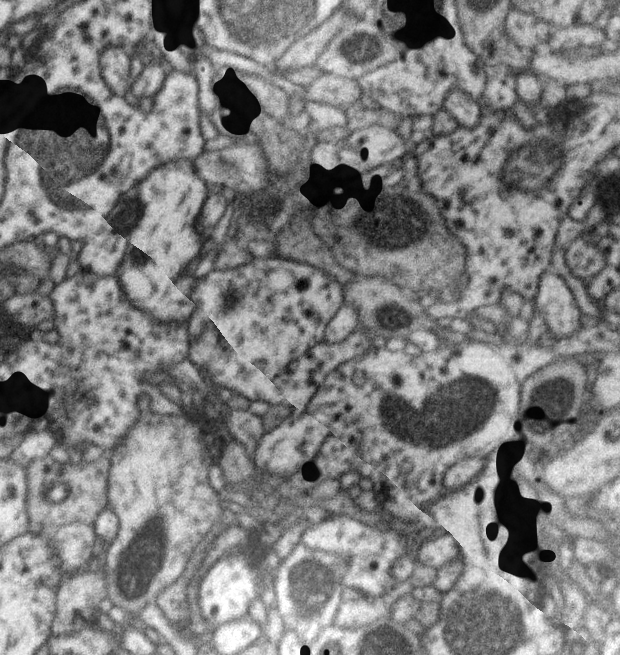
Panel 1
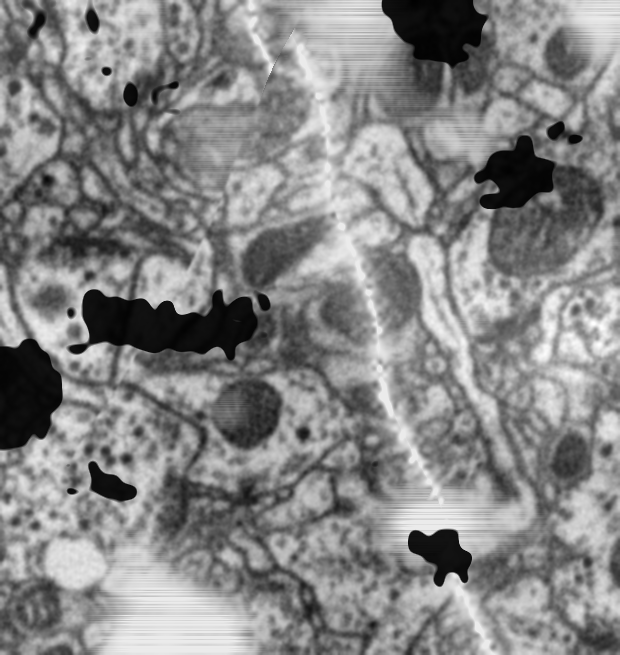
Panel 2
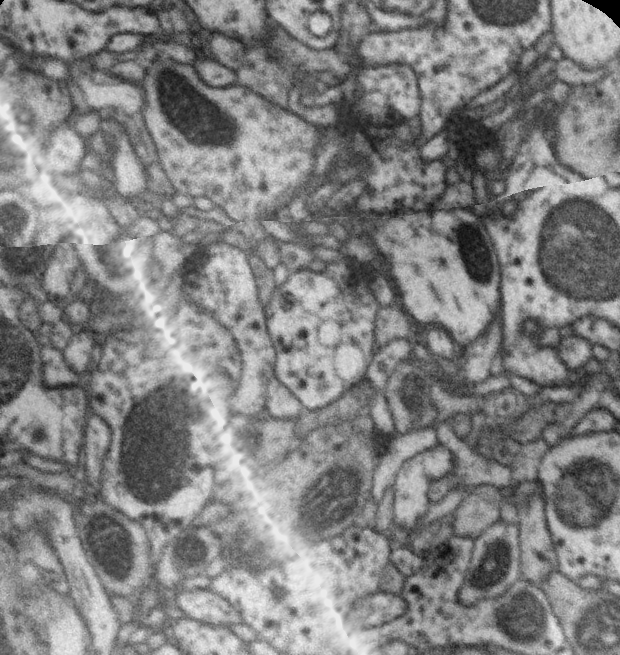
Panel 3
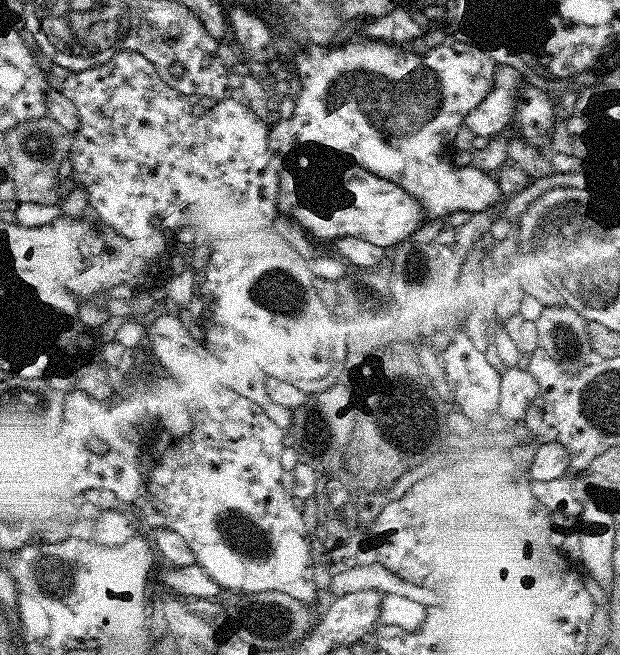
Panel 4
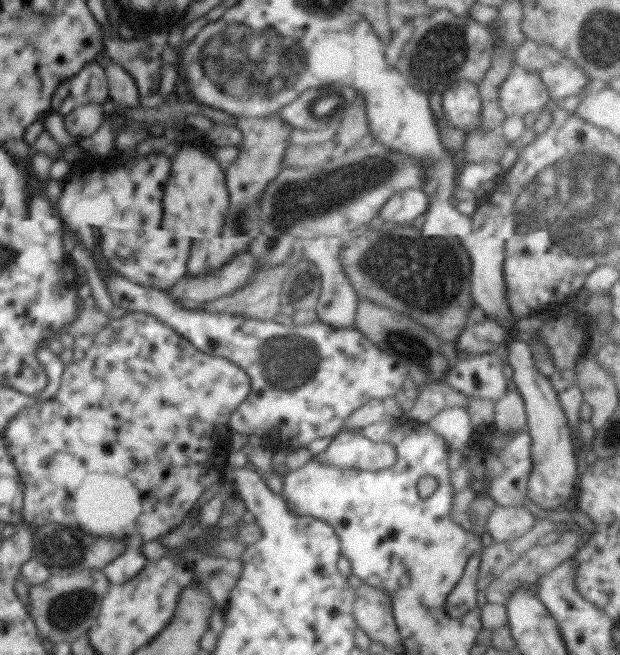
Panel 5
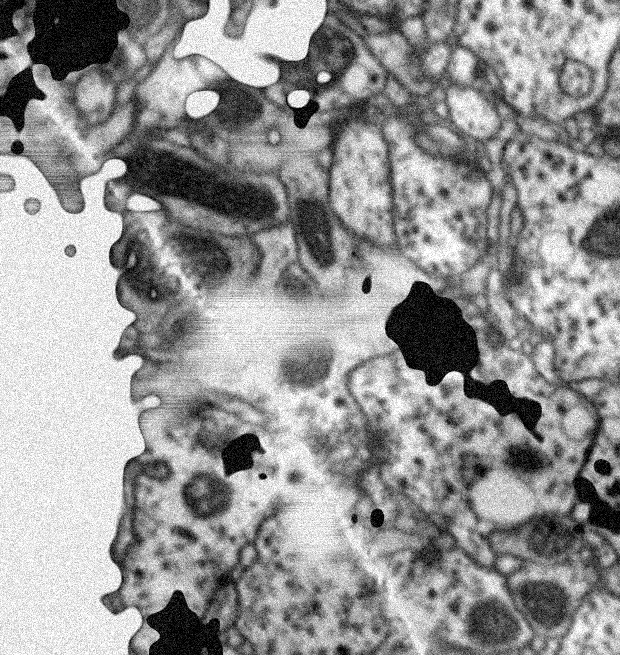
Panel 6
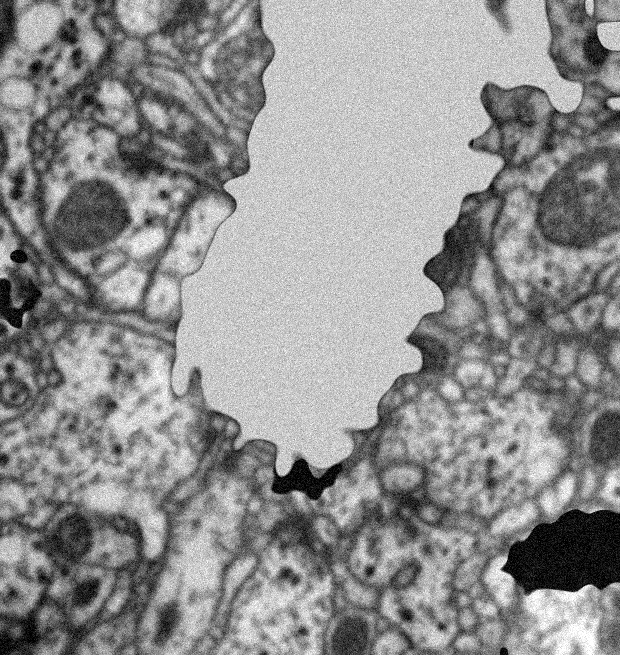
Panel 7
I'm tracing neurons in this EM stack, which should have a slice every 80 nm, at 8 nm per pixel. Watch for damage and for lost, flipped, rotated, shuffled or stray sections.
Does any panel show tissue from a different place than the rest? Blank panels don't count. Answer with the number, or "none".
none

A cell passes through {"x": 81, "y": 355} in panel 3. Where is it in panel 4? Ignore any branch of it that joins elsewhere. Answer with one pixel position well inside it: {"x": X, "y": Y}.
{"x": 112, "y": 529}

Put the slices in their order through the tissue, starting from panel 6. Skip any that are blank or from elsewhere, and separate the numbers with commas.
6, 5, 2, 7, 4, 1, 3

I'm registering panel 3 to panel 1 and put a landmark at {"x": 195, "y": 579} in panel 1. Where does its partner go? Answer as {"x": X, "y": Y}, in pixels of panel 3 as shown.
{"x": 131, "y": 129}

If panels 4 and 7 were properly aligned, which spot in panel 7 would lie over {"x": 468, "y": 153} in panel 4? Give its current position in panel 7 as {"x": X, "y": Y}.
{"x": 162, "y": 154}

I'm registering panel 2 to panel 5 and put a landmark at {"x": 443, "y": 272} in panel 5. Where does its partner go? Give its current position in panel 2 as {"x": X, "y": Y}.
{"x": 386, "y": 299}

